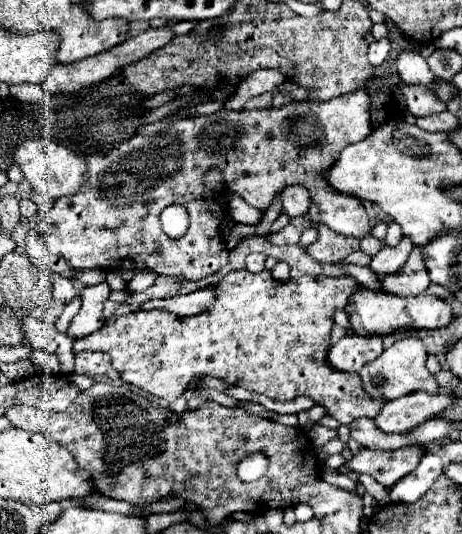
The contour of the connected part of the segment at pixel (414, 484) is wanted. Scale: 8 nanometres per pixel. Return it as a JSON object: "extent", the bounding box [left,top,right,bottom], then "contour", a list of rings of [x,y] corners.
{"extent":[391,454,445,504],"contour":[[[425,454],[421,458],[419,466],[413,472],[409,472],[407,476],[403,476],[399,480],[399,484],[395,484],[391,488],[391,500],[403,502],[403,504],[413,504],[443,474],[443,466],[445,466],[445,460],[439,454]]]}

